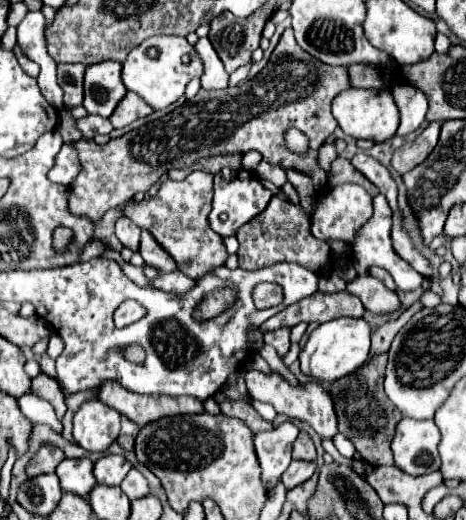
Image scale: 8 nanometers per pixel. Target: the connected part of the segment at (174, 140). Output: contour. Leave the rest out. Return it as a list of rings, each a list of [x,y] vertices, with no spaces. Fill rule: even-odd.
[[[288,27],[266,67],[250,81],[224,91],[200,89],[194,99],[176,107],[158,121],[146,123],[140,129],[128,131],[122,137],[110,139],[106,145],[96,145],[94,139],[78,139],[74,149],[78,153],[82,171],[70,183],[70,211],[98,221],[108,209],[132,199],[138,191],[148,191],[170,169],[190,167],[202,157],[222,153],[246,153],[256,149],[264,161],[282,169],[294,169],[308,175],[316,193],[326,189],[326,171],[318,165],[318,151],[324,141],[338,127],[330,113],[332,99],[350,87],[346,67],[330,67],[306,53],[294,39]],[[288,127],[302,129],[310,139],[306,157],[294,155],[284,147],[284,131]]]

